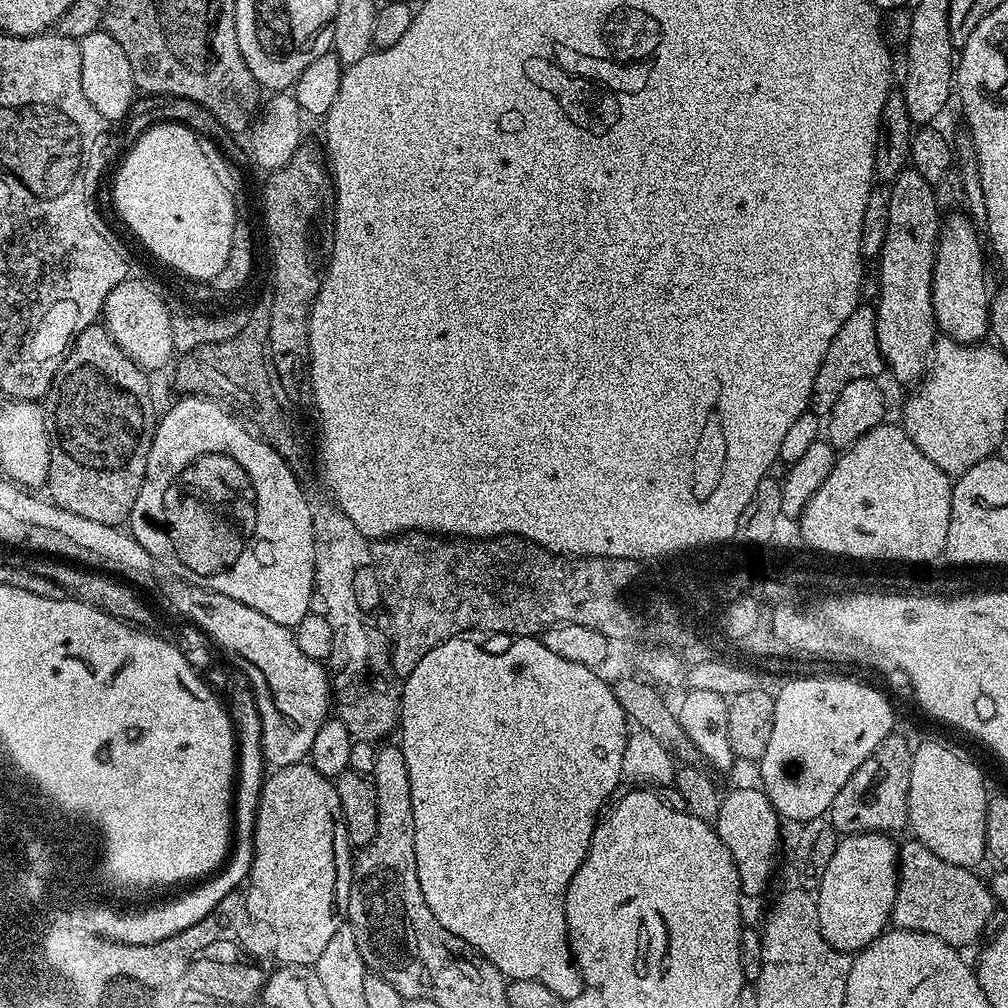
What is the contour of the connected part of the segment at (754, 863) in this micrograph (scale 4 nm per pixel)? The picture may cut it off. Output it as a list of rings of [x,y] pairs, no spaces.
[[[759,787],[736,788],[733,792],[723,793],[714,827],[726,850],[730,850],[730,858],[734,858],[740,890],[745,897],[766,891],[772,880],[776,855],[780,852],[780,824],[782,825],[780,813]]]

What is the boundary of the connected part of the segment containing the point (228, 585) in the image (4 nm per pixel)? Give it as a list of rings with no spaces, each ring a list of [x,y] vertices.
[[[184,394],[181,400],[159,417],[156,433],[152,436],[150,454],[146,462],[146,474],[142,490],[138,490],[138,502],[134,502],[134,510],[130,517],[130,531],[138,543],[152,555],[153,561],[172,571],[171,575],[187,584],[196,584],[199,588],[209,588],[218,594],[226,594],[226,598],[234,598],[234,602],[242,602],[250,606],[250,610],[258,610],[258,614],[266,614],[282,626],[295,629],[302,618],[306,618],[314,602],[315,582],[315,530],[312,528],[312,504],[304,497],[296,476],[291,472],[290,464],[257,434],[249,425],[243,424],[236,416],[231,416],[223,408],[221,401],[207,395]]]

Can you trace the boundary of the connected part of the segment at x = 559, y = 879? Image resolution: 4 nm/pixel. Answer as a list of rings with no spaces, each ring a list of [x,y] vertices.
[[[522,636],[513,639],[509,644],[512,645],[505,652],[487,652],[486,649],[479,648],[472,641],[472,638],[447,640],[438,646],[434,646],[434,650],[430,650],[430,654],[426,654],[422,658],[422,662],[418,662],[418,666],[414,666],[412,673],[403,677],[400,694],[400,717],[398,725],[400,740],[398,740],[398,746],[406,758],[406,774],[410,774],[410,806],[414,806],[414,854],[416,855],[416,869],[418,870],[418,886],[422,886],[422,894],[426,898],[426,906],[430,906],[434,918],[438,918],[438,922],[442,922],[442,926],[446,926],[446,930],[450,930],[450,934],[462,938],[475,952],[480,953],[481,956],[485,956],[505,978],[508,980],[537,980],[538,982],[542,982],[542,986],[546,986],[546,990],[554,990],[554,994],[558,994],[558,998],[562,998],[566,1002],[572,1002],[572,1000],[578,999],[583,992],[586,992],[586,985],[584,979],[580,977],[580,971],[576,968],[576,961],[573,960],[572,951],[568,945],[564,899],[566,898],[566,890],[570,886],[570,882],[574,878],[578,866],[582,866],[582,862],[586,858],[597,823],[601,819],[606,805],[613,799],[612,791],[619,784],[622,784],[624,774],[622,770],[622,754],[626,750],[626,742],[630,735],[630,724],[624,715],[618,698],[612,692],[611,683],[607,679],[604,681],[599,676],[601,674],[599,671],[582,666],[578,662],[566,662],[566,658],[558,658],[558,654],[553,654],[551,650],[546,650],[543,639],[540,638]]]

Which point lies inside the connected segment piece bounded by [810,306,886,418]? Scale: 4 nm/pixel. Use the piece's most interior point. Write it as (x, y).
(854, 355)

